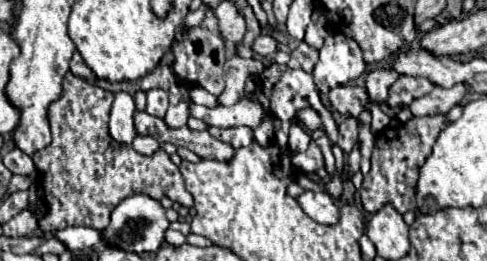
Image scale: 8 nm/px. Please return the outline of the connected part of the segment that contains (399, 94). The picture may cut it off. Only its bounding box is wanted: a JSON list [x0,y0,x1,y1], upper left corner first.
[387,76,435,108]

